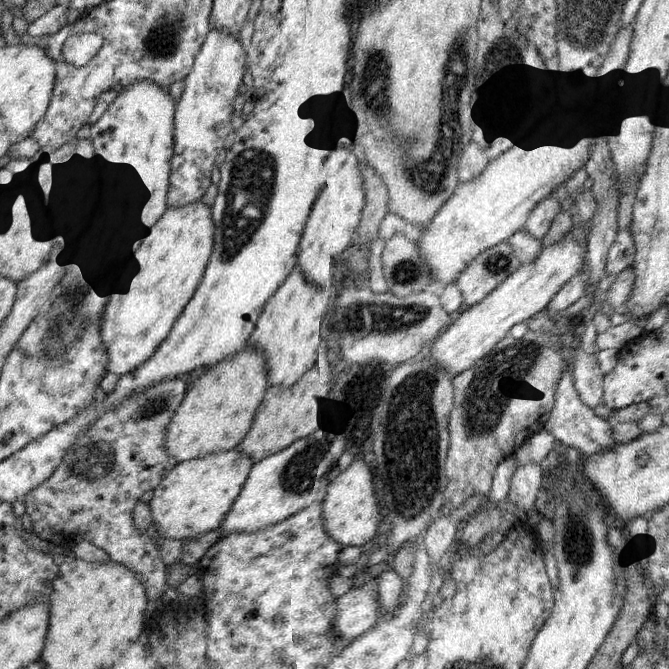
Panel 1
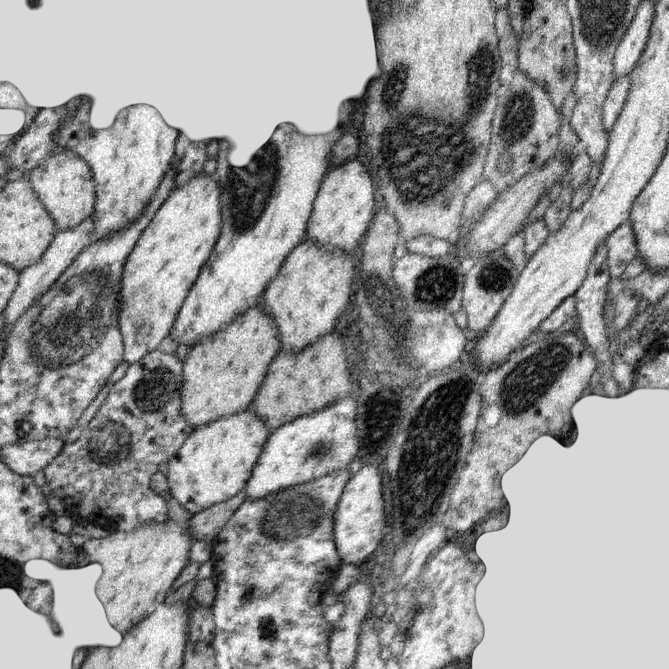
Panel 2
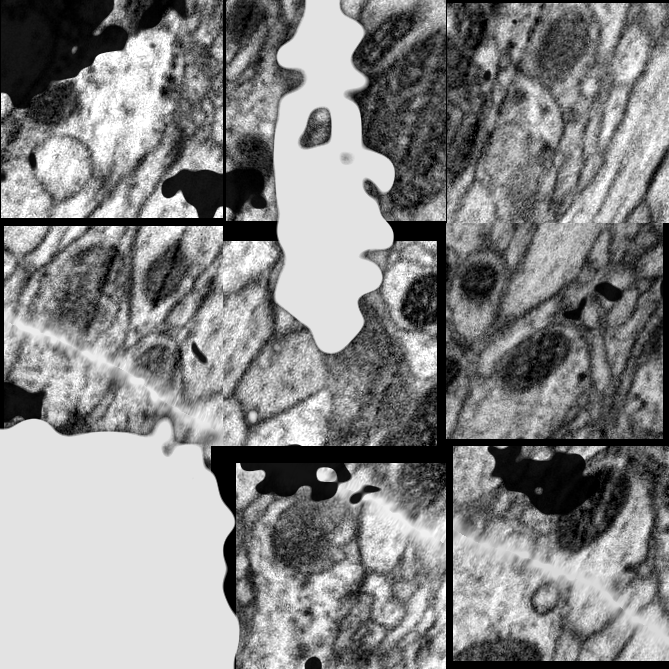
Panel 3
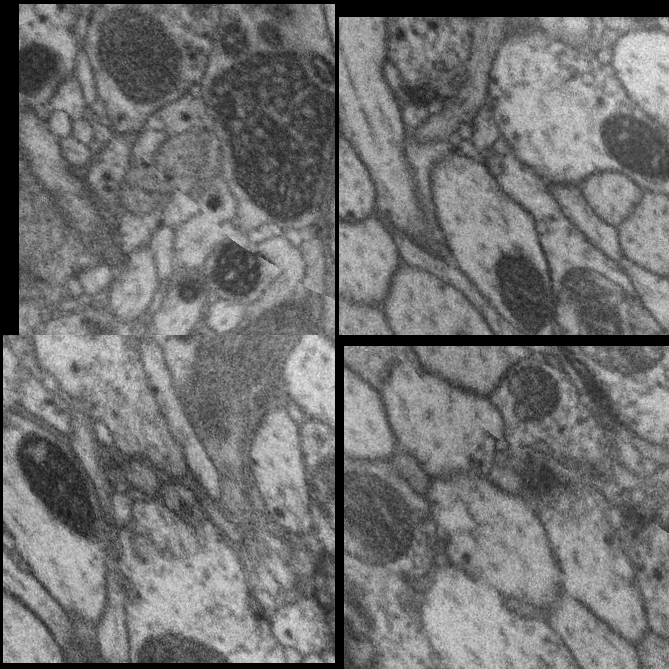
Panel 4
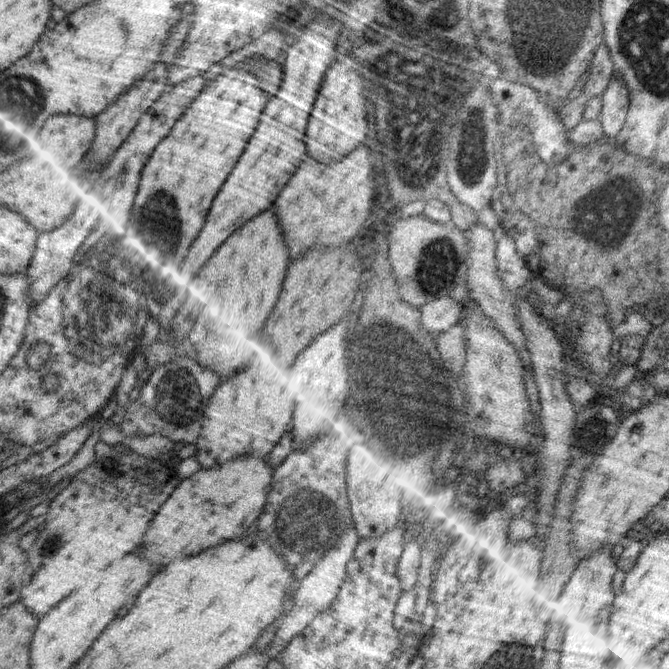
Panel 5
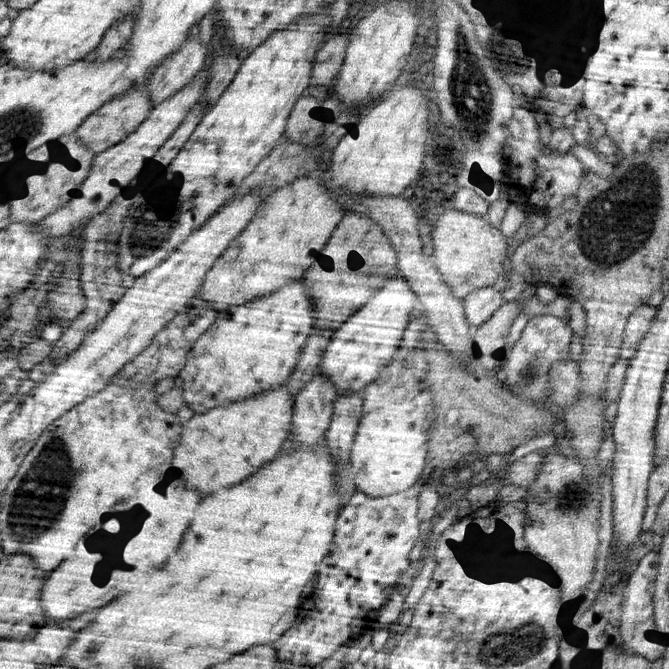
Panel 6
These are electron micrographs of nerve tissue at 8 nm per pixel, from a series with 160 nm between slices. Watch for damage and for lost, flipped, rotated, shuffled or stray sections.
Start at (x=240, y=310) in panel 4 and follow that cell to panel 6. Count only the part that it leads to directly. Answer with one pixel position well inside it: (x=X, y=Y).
(x=479, y=308)

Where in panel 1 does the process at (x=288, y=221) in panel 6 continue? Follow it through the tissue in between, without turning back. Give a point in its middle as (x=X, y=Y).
(x=216, y=414)

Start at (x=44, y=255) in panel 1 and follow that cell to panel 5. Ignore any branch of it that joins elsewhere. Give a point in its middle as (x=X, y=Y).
(x=42, y=193)

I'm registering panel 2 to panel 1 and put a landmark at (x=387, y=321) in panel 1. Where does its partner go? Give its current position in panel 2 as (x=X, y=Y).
(x=401, y=341)

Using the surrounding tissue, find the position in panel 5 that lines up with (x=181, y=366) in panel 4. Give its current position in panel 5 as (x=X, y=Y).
(x=444, y=383)

